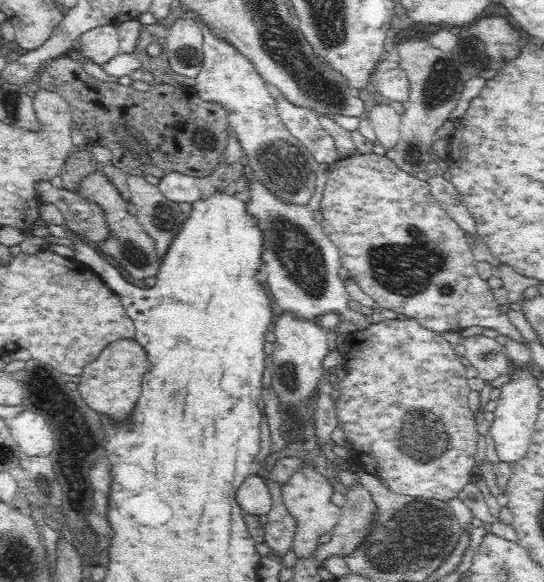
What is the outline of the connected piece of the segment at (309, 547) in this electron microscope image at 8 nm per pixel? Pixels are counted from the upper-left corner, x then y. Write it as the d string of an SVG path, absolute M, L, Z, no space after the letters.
M308 460L308 466L291 473L288 480L282 484L282 502L286 505L296 522L296 534L292 550L298 558L311 558L320 543L318 538L331 532L340 516L340 507L331 501L334 490L332 484L324 475L316 470L316 464Z

